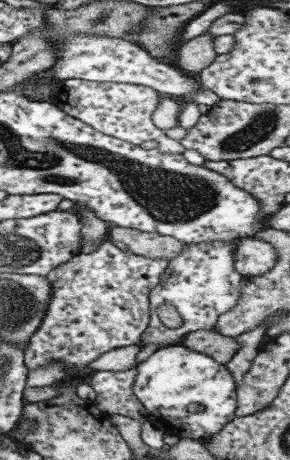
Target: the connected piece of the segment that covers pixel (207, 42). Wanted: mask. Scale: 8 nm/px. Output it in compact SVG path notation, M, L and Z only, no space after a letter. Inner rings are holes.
M207 32L181 43L177 50L176 67L187 74L196 76L217 56L213 41L214 37Z

